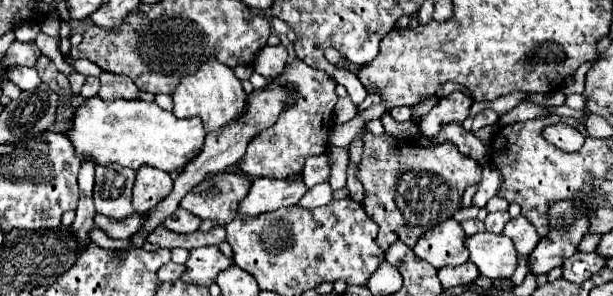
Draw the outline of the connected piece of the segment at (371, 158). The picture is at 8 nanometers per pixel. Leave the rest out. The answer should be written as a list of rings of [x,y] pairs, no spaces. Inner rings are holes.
[[[364,130],[362,138],[364,156],[358,166],[358,180],[364,186],[362,206],[380,226],[378,246],[382,250],[396,240],[412,248],[426,230],[452,218],[462,206],[464,190],[480,182],[480,164],[460,154],[452,142],[420,148],[412,140],[404,142],[388,134],[378,138],[370,130]]]

